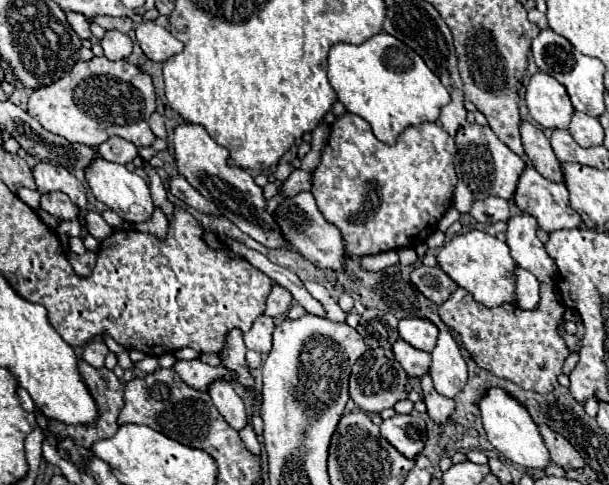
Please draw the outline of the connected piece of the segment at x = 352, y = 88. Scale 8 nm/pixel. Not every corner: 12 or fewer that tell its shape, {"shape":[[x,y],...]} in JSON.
{"shape":[[374,34],[334,44],[346,110],[394,144],[450,100],[410,46]]}

